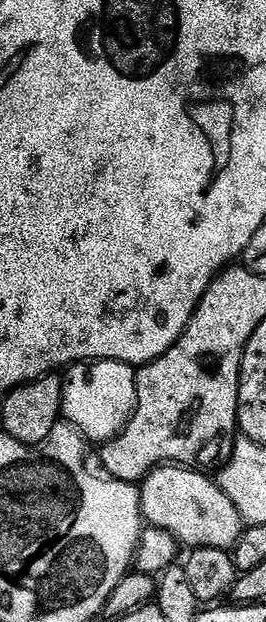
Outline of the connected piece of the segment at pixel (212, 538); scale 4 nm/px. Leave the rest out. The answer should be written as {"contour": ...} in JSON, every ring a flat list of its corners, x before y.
{"contour":[[165,464,151,470,138,486,143,521,170,532,181,547,205,546,231,551,246,529,244,521,238,508,234,508,234,500,222,492,219,481,211,482,199,472,204,473,184,464]]}

